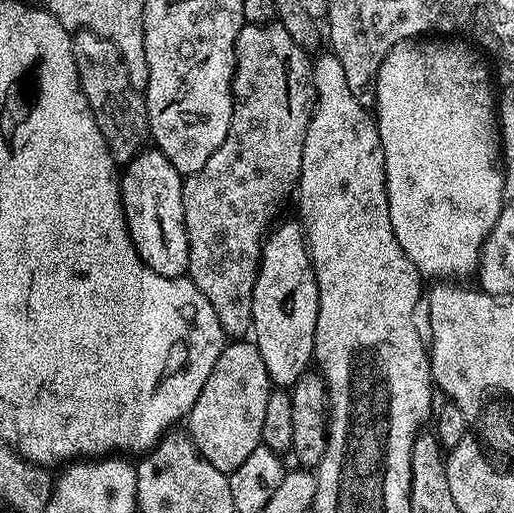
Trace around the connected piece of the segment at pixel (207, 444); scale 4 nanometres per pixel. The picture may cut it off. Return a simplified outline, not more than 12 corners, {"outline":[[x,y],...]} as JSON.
{"outline":[[227,342],[188,416],[227,473],[262,446],[271,390],[258,346]]}

